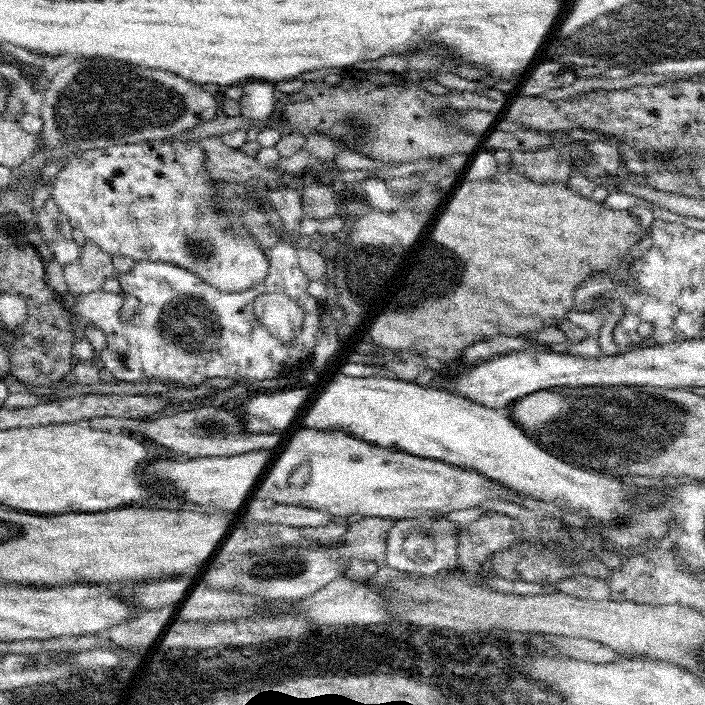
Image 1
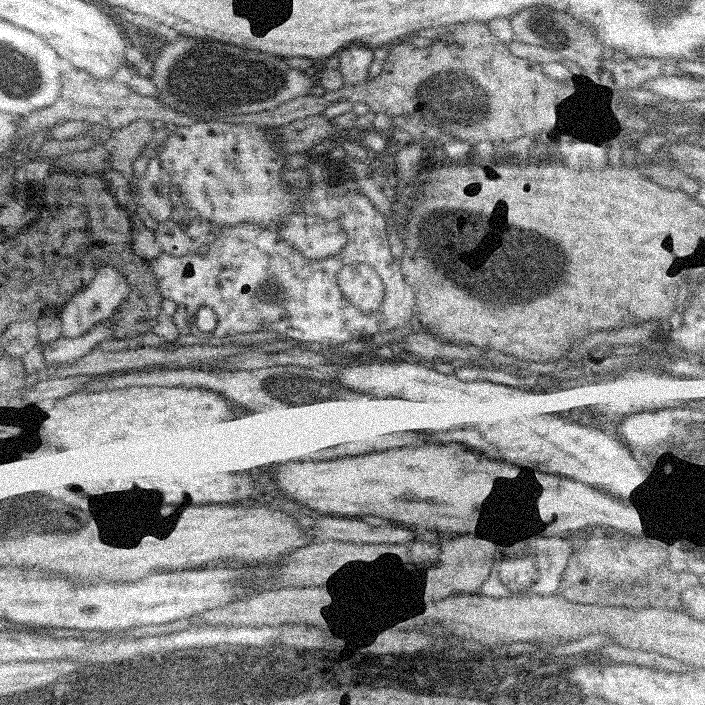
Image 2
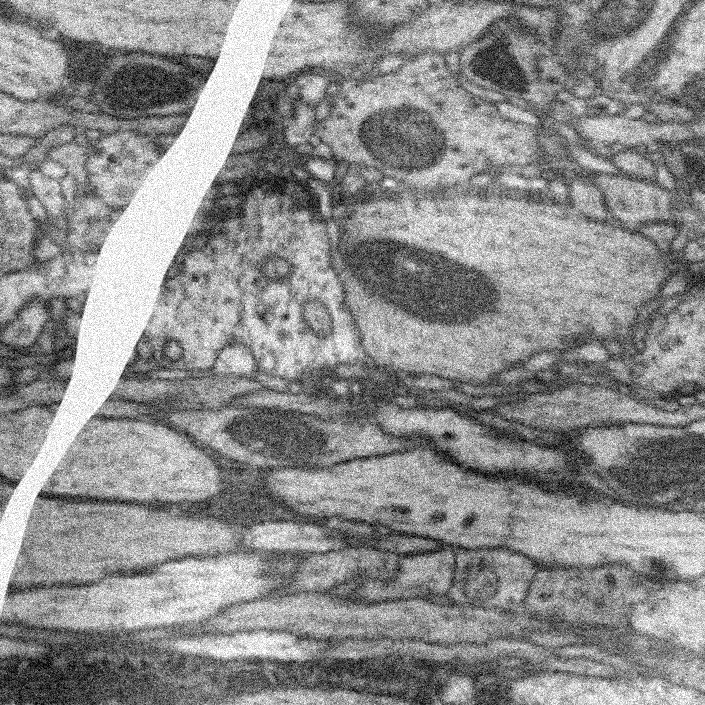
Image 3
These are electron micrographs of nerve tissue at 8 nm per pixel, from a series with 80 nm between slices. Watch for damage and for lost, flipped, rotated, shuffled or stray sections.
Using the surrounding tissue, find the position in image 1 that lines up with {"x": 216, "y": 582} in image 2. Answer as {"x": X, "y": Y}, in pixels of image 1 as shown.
{"x": 143, "y": 596}

